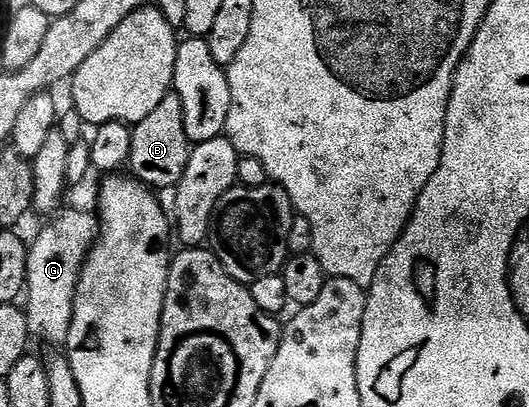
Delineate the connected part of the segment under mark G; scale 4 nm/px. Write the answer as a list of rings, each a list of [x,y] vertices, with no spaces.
[[[69,211],[58,214],[41,233],[30,242],[27,252],[27,286],[25,288],[25,310],[27,324],[34,340],[39,339],[49,345],[64,346],[67,342],[69,329],[72,328],[73,305],[75,304],[76,285],[83,270],[83,263],[91,251],[92,245],[98,238],[98,220],[83,211]]]

